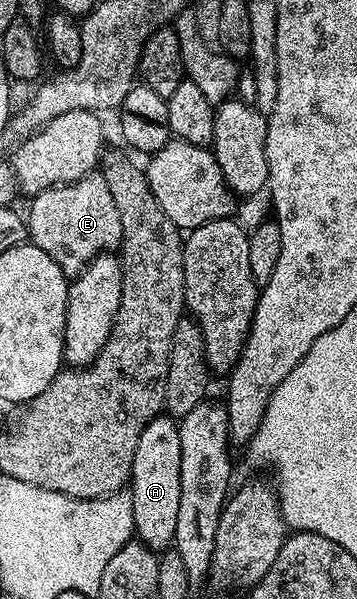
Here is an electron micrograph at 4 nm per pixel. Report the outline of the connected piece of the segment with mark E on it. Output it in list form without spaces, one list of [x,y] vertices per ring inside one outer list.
[[[101,172],[84,175],[71,185],[55,185],[52,189],[40,191],[29,201],[30,214],[27,212],[24,217],[29,240],[40,247],[40,251],[56,259],[56,267],[64,271],[67,279],[82,273],[93,257],[121,246],[120,211],[116,211],[112,191],[108,191],[108,183]]]

